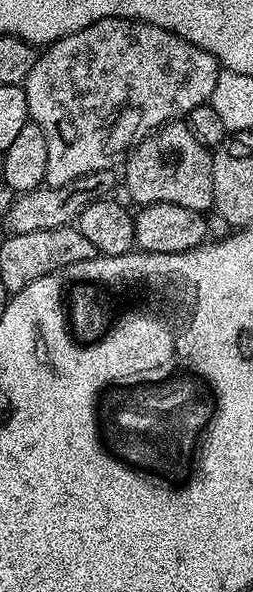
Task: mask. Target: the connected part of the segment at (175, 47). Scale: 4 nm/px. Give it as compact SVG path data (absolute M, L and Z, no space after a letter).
M105 18L99 22L88 24L88 28L80 28L80 32L72 32L60 40L51 42L35 57L34 67L28 72L24 83L30 121L35 122L41 128L44 132L44 140L48 140L48 168L46 169L45 185L49 187L66 185L77 178L86 177L90 173L100 172L101 169L115 169L138 145L143 136L157 130L159 126L166 125L167 122L185 119L192 112L192 108L207 105L216 88L219 73L220 67L217 58L204 52L204 48L200 48L164 28L153 26L147 22L135 22L132 18Z

